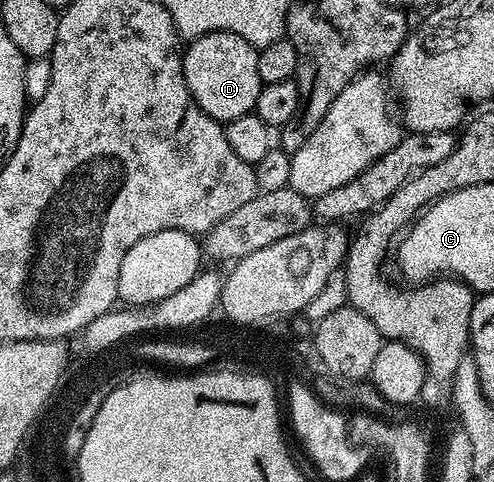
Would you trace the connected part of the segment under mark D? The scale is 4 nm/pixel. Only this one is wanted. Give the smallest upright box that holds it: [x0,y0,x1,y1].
[181,32,261,122]

